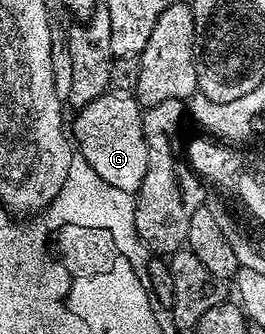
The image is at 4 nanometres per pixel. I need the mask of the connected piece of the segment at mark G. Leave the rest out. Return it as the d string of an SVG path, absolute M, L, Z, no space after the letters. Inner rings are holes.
M109 90L79 109L75 116L70 132L78 155L94 166L94 174L98 174L102 182L135 194L142 186L142 178L146 178L146 138L140 101L132 92Z

